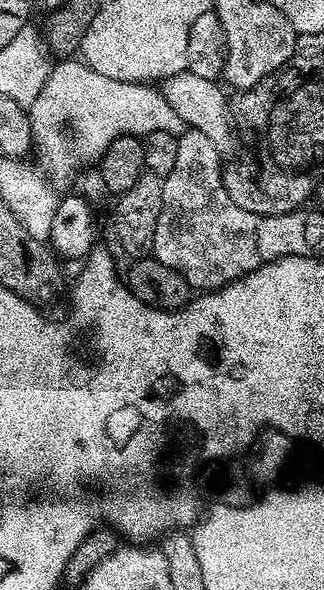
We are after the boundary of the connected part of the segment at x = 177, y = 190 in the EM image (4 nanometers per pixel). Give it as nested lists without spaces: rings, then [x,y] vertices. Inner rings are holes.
[[[184,129],[177,137],[177,160],[173,172],[163,179],[163,211],[157,216],[157,232],[153,236],[153,257],[161,264],[169,264],[191,285],[192,291],[210,292],[228,286],[247,274],[253,273],[261,259],[257,252],[257,224],[259,218],[254,214],[239,210],[223,187],[221,155],[213,143],[205,137],[205,132]]]

